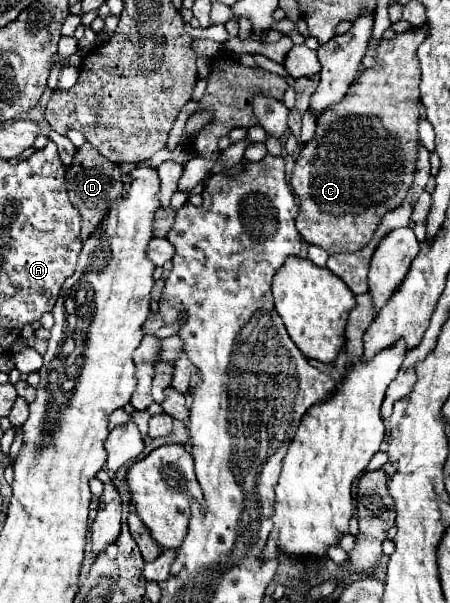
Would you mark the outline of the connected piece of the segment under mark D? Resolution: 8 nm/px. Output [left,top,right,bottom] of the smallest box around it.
[65,142,125,238]

